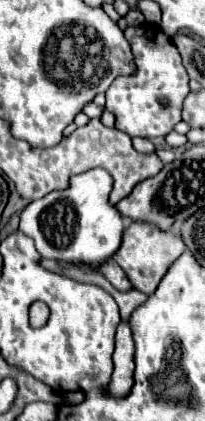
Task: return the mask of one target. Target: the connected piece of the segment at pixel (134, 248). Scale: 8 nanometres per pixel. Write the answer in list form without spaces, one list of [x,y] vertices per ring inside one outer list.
[[[131,222],[129,228],[123,232],[123,242],[121,242],[119,250],[111,258],[125,270],[133,288],[141,290],[149,296],[155,292],[161,278],[165,276],[165,272],[169,270],[173,260],[183,254],[183,250],[185,250],[185,244],[183,244],[181,236],[175,234],[173,230],[161,230],[147,222]]]

